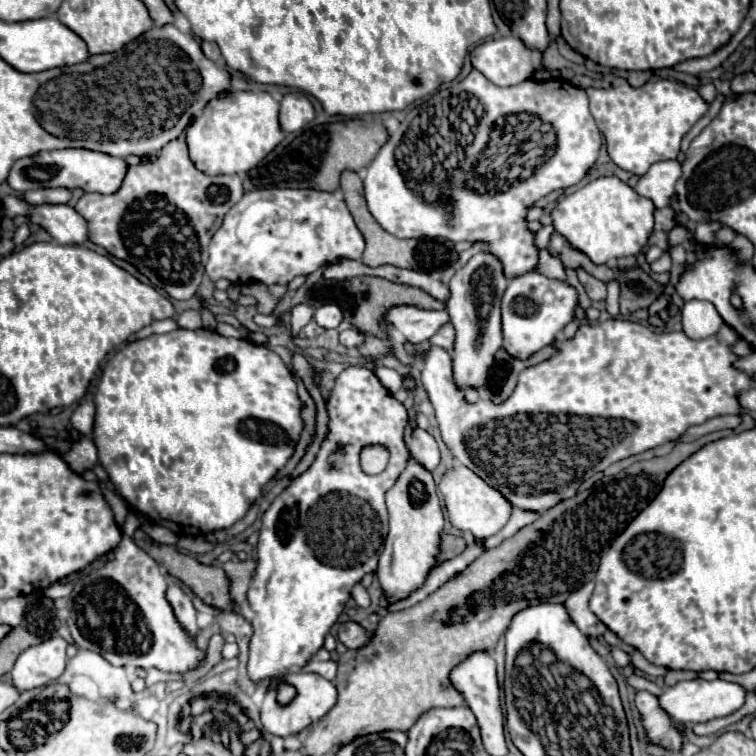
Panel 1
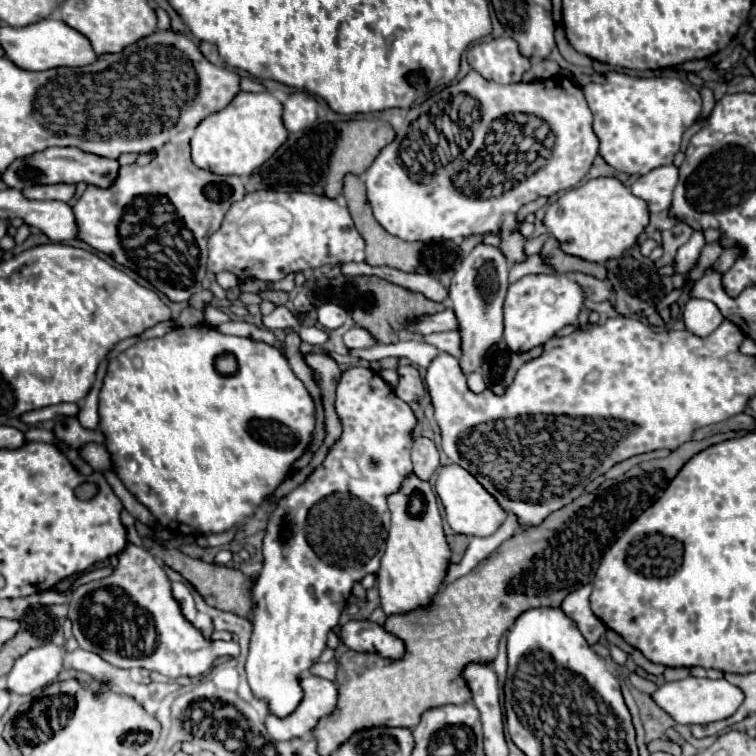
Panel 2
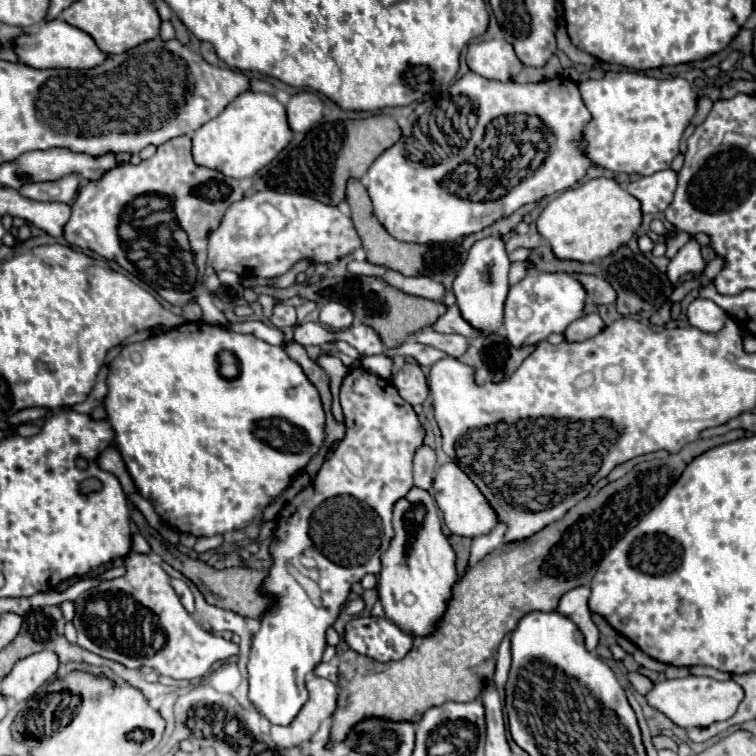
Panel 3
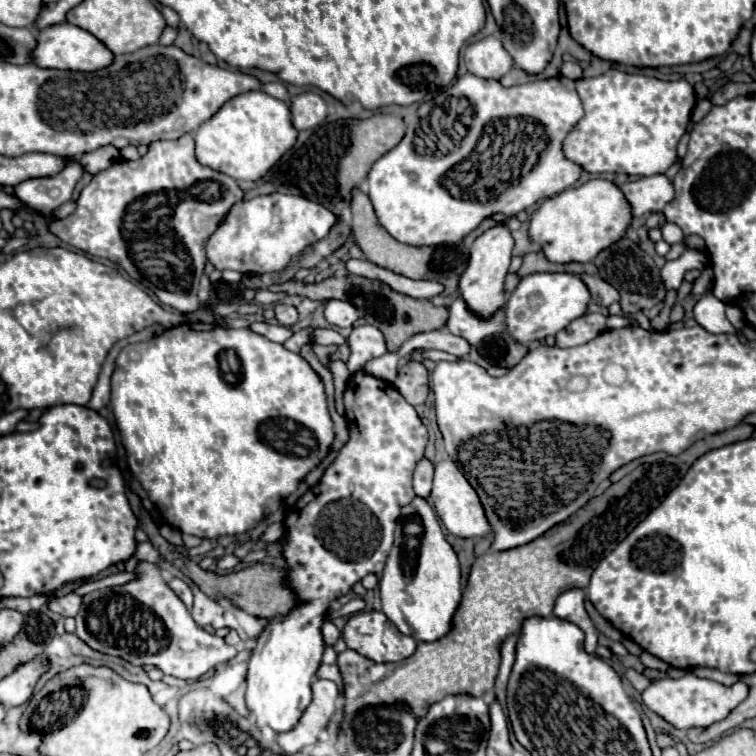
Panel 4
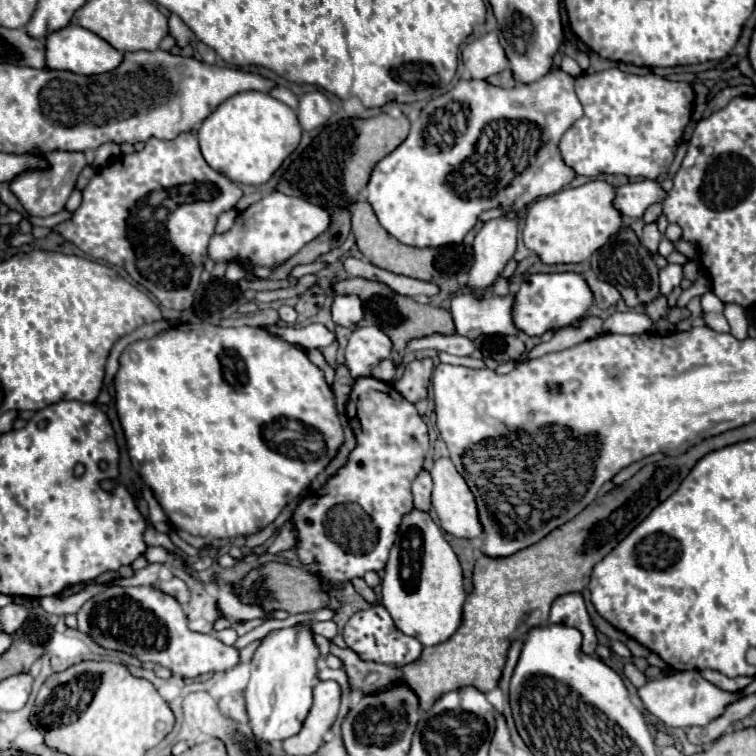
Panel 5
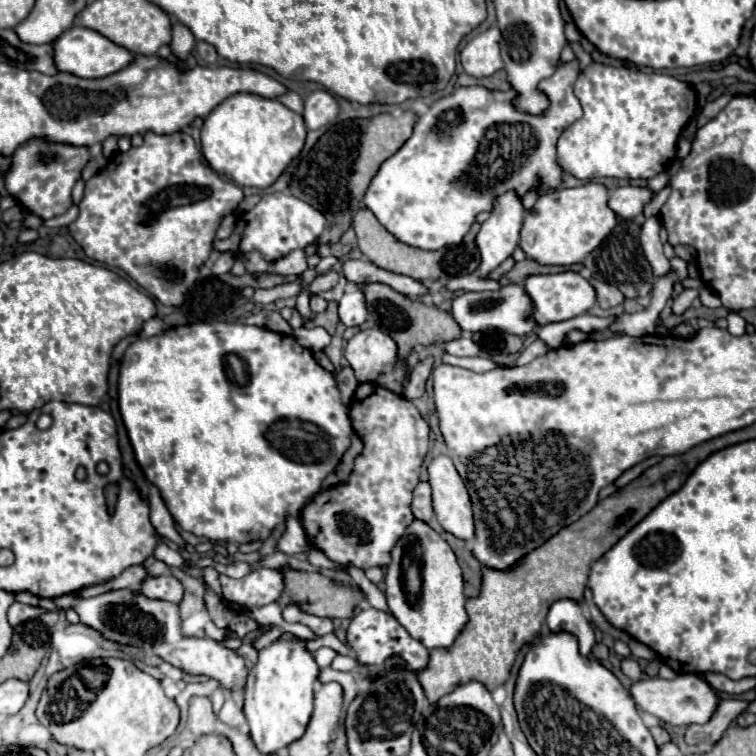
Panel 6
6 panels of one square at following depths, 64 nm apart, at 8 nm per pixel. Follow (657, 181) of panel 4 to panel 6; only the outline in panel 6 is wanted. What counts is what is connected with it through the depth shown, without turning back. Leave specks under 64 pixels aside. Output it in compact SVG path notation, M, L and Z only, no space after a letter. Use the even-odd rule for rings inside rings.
M622 186L610 194L608 206L622 218L636 218L652 198L654 192L648 186Z

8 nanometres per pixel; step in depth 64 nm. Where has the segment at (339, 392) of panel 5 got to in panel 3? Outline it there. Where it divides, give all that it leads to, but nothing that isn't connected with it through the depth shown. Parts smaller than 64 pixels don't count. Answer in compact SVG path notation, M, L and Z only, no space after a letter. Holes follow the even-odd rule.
M320 354L316 358L316 364L328 374L330 378L330 392L332 392L332 416L336 422L342 422L342 410L340 410L340 404L338 404L338 390L340 390L340 384L342 384L342 378L346 376L348 368L340 362L340 358L336 356L330 356L330 354Z

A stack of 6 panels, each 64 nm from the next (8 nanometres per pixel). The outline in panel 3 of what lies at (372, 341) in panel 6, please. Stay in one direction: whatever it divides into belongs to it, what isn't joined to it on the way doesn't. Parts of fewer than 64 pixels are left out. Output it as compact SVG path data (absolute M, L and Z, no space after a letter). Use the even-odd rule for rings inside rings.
M352 324L348 330L344 330L340 334L342 334L340 340L348 342L350 346L354 346L364 356L382 354L382 350L384 350L384 344L382 344L380 336L366 324Z

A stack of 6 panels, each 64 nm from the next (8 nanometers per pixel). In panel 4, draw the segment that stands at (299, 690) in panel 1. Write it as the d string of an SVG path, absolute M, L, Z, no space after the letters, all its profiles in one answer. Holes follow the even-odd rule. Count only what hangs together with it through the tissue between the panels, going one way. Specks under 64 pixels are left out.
M316 680L312 684L312 702L304 710L304 716L298 720L296 728L292 732L278 732L276 742L278 746L294 754L306 744L314 744L318 738L318 732L328 724L330 716L336 712L336 698L338 698L338 686L330 680Z

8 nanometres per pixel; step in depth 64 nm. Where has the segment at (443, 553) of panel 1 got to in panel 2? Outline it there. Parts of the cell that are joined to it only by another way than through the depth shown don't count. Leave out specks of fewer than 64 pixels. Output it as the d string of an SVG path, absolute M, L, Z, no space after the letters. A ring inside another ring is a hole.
M452 534L452 536L446 536L448 540L448 546L450 546L450 552L452 552L452 562L460 562L466 546L468 546L468 536L464 534Z

